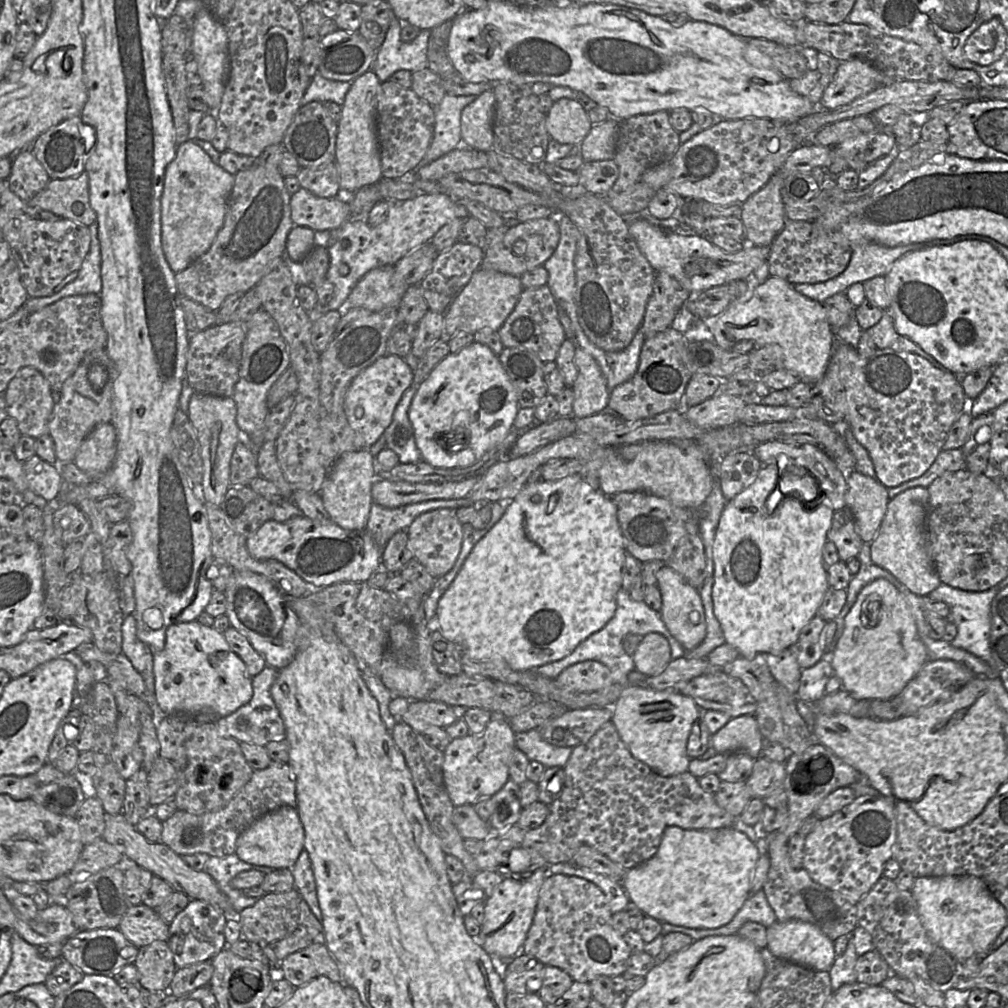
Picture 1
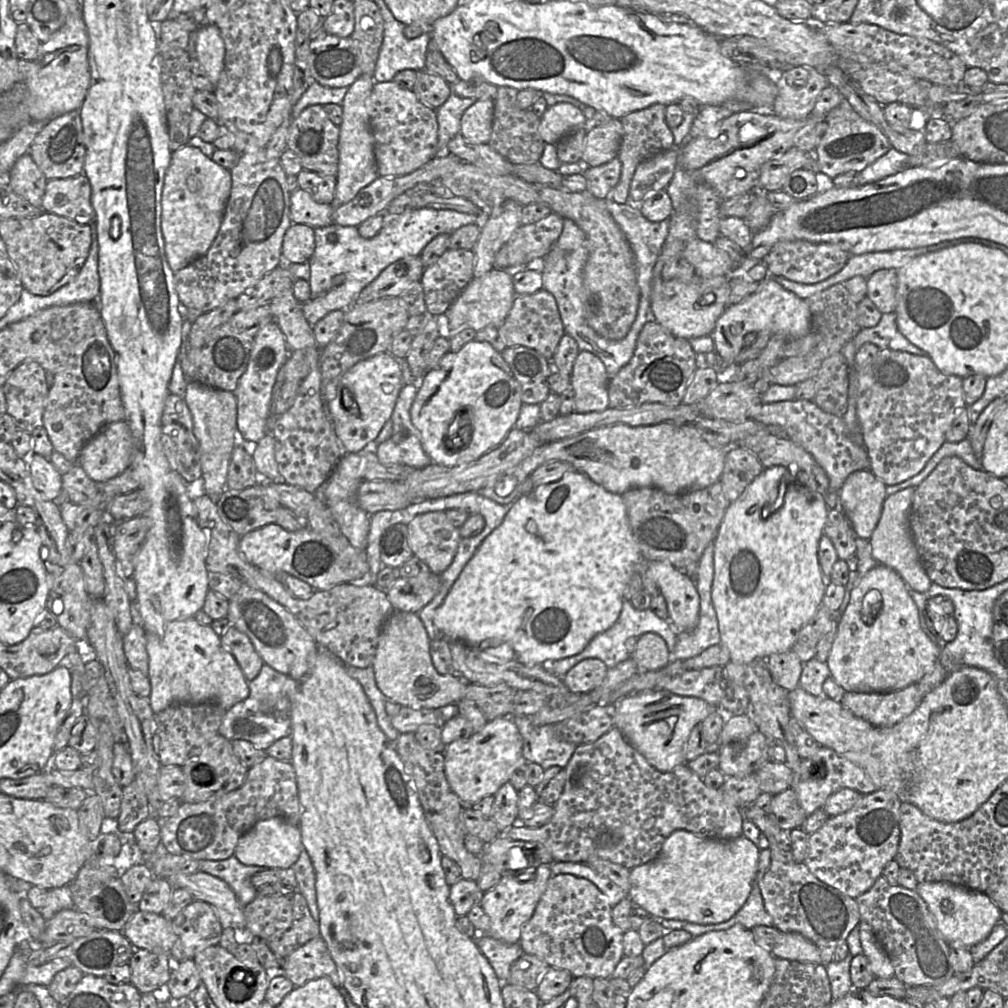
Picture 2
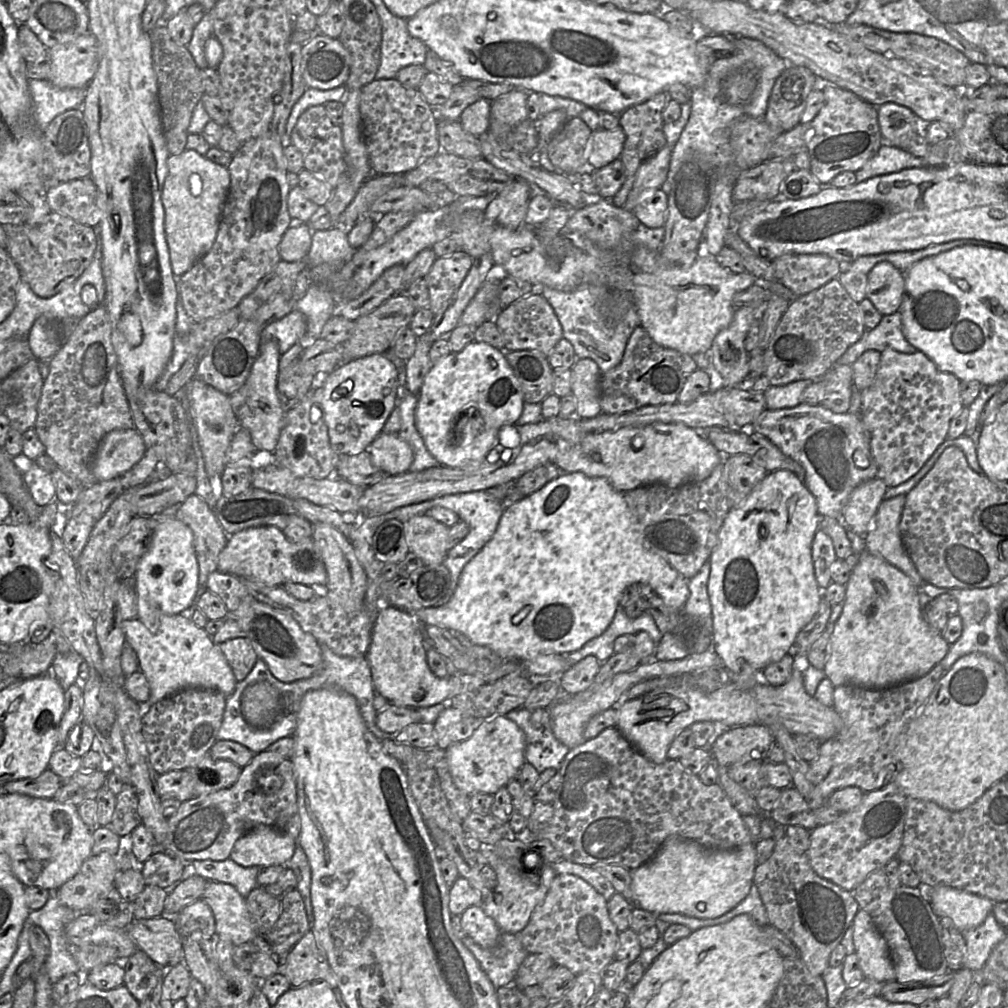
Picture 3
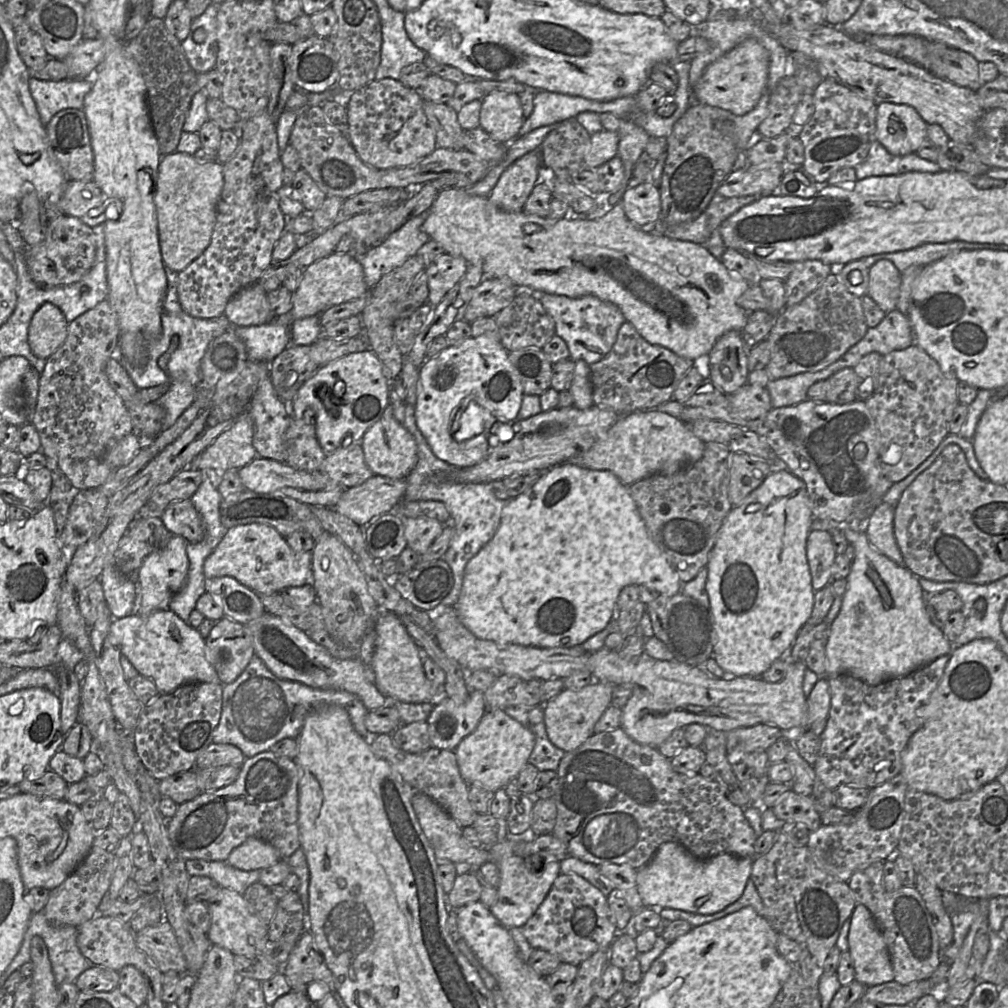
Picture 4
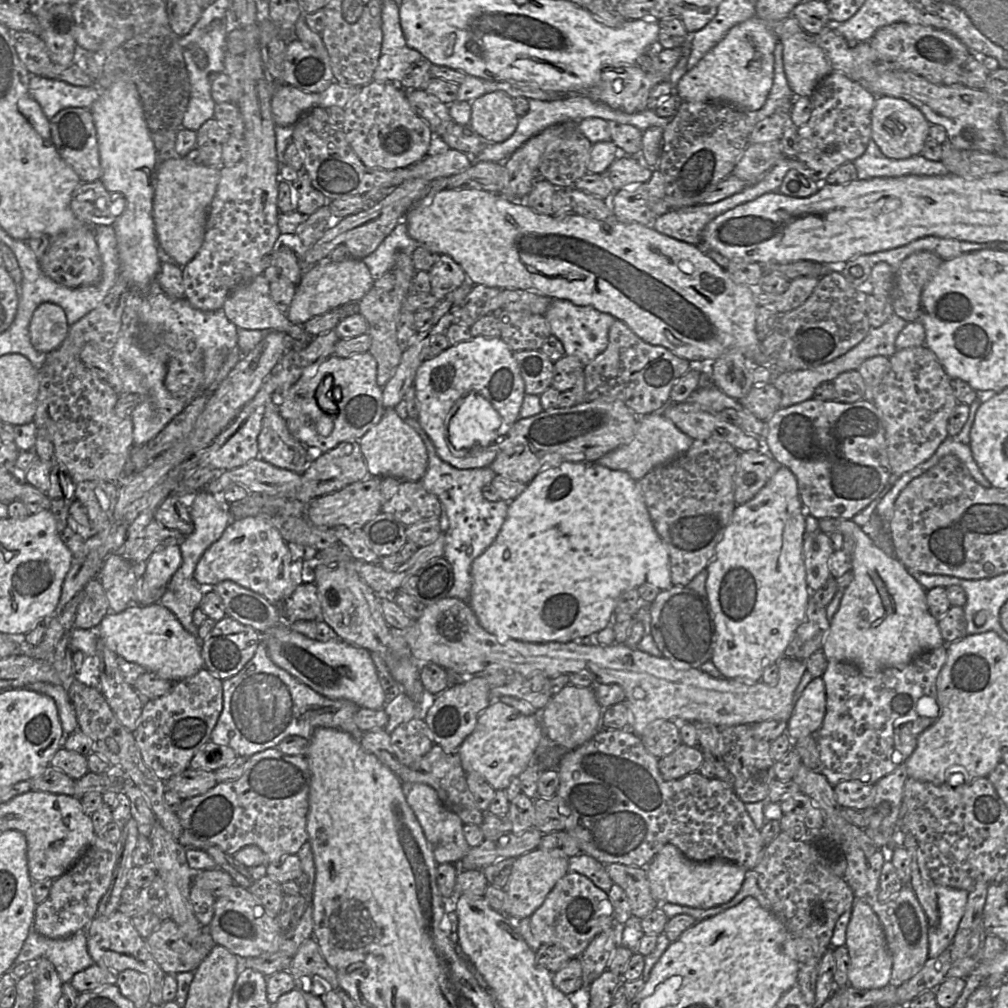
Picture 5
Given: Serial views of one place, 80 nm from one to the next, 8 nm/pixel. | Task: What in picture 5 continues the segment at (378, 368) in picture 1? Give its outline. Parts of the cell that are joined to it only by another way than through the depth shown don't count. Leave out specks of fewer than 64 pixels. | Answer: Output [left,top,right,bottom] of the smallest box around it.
[278,351,385,457]

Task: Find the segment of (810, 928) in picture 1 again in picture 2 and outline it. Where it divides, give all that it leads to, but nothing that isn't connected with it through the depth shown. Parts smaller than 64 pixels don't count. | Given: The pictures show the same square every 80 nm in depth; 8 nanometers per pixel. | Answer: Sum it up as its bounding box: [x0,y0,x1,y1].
[771,932,821,963]

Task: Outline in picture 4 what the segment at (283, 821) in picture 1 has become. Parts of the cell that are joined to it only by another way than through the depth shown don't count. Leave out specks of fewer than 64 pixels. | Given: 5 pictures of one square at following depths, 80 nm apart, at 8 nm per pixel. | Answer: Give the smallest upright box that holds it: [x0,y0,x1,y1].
[227,837,287,871]

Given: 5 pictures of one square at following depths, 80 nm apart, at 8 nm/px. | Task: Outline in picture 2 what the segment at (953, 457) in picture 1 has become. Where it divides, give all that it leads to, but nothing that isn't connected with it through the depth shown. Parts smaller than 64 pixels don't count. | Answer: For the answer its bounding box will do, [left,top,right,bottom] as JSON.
[886,438,982,496]

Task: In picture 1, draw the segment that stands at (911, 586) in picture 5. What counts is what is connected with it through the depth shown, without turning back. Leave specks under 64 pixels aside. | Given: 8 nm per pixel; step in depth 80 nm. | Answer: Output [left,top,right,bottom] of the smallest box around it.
[825,578,929,700]

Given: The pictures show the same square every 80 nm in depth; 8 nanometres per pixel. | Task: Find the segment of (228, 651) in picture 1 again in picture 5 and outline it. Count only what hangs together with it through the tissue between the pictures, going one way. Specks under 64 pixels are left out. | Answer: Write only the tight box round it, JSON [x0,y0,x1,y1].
[96,603,204,683]

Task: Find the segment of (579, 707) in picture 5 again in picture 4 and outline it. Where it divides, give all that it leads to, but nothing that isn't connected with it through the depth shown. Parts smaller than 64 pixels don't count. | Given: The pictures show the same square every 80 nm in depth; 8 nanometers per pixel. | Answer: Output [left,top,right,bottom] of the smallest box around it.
[543,681,615,752]

